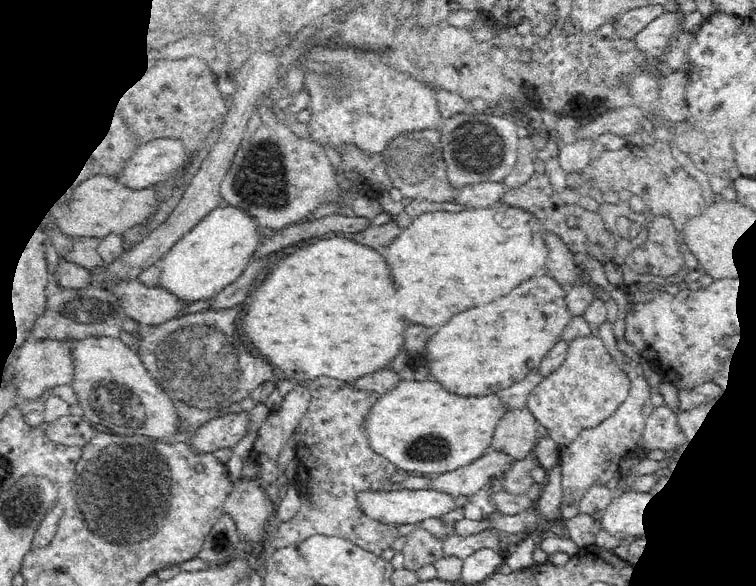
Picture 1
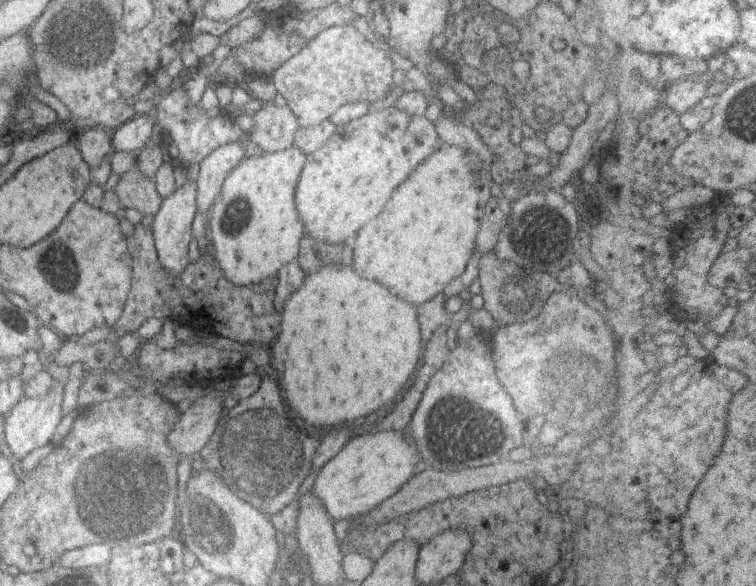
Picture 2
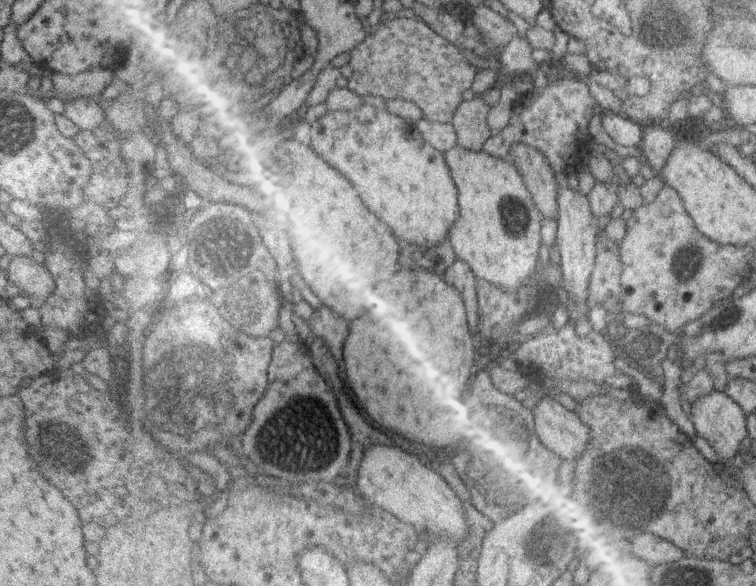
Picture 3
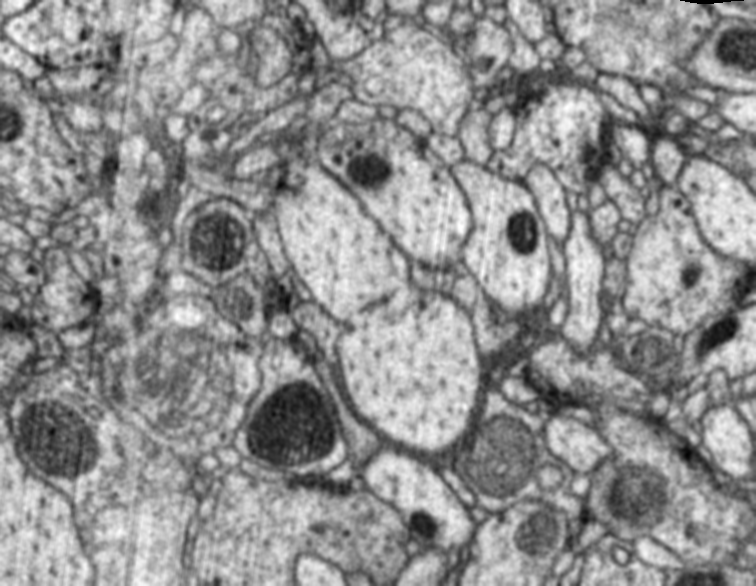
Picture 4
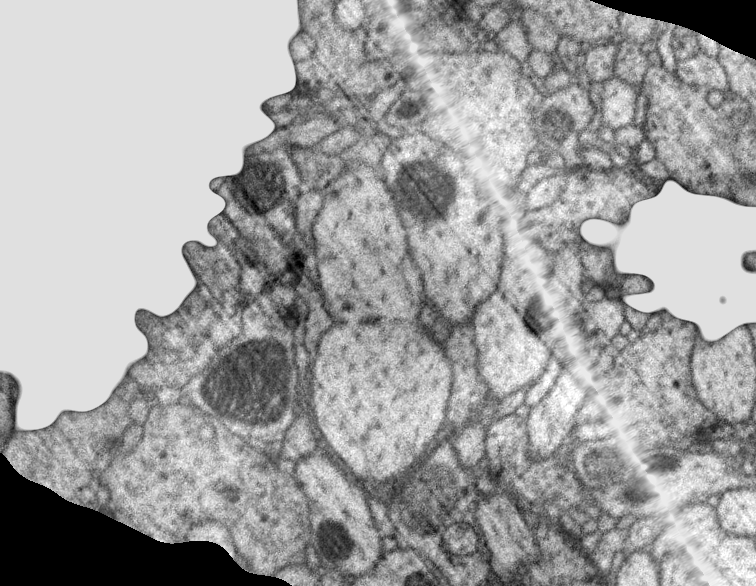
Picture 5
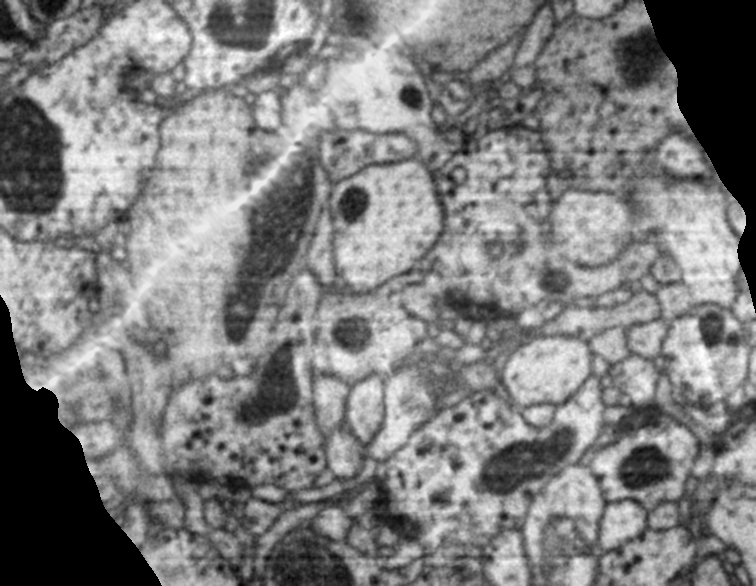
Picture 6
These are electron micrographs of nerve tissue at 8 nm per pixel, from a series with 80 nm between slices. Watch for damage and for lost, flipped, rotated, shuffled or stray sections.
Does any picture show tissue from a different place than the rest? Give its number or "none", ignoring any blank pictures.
6

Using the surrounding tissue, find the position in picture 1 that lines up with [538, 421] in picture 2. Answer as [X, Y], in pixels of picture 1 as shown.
[293, 106]

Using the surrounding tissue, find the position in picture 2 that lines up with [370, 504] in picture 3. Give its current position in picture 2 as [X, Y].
[392, 496]

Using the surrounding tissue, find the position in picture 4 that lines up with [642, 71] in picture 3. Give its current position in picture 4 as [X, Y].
[649, 79]

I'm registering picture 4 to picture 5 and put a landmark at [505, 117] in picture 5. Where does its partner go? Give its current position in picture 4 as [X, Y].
[427, 85]

